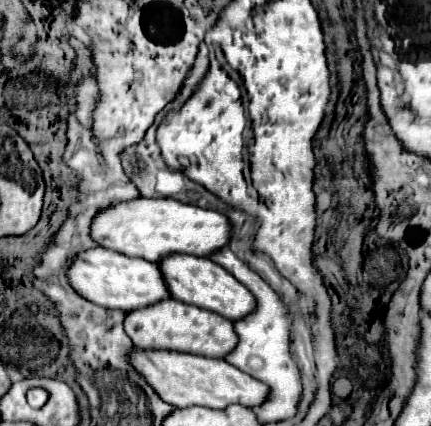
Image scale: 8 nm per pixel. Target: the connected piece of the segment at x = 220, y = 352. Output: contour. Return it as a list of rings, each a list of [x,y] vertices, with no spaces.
[[[175,299],[127,313],[125,331],[131,337],[133,345],[139,349],[175,349],[179,353],[203,355],[213,359],[225,359],[227,353],[231,353],[231,349],[235,349],[235,345],[239,343],[231,321],[213,311],[199,309]]]

